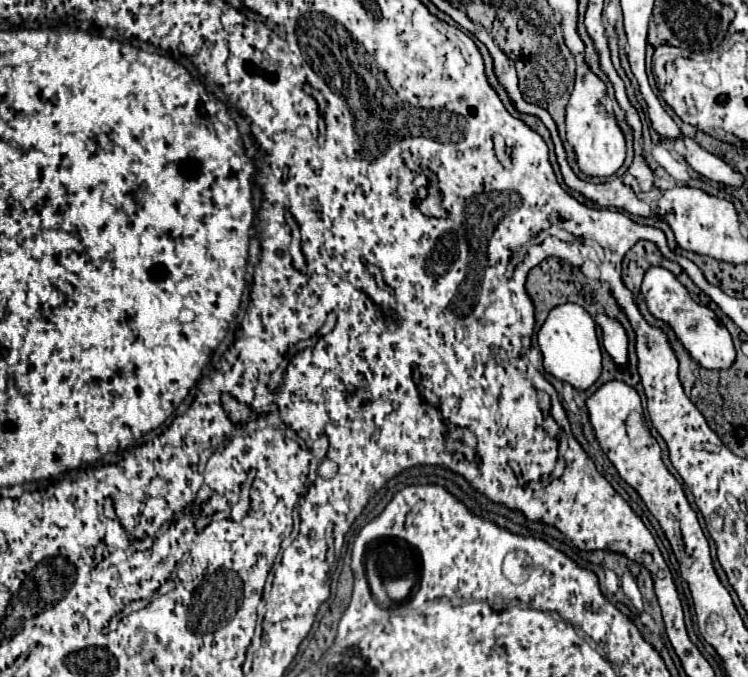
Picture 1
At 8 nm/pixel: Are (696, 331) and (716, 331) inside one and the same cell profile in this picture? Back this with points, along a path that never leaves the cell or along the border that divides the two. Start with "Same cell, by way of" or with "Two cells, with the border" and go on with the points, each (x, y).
Same cell, by way of (706, 333)

